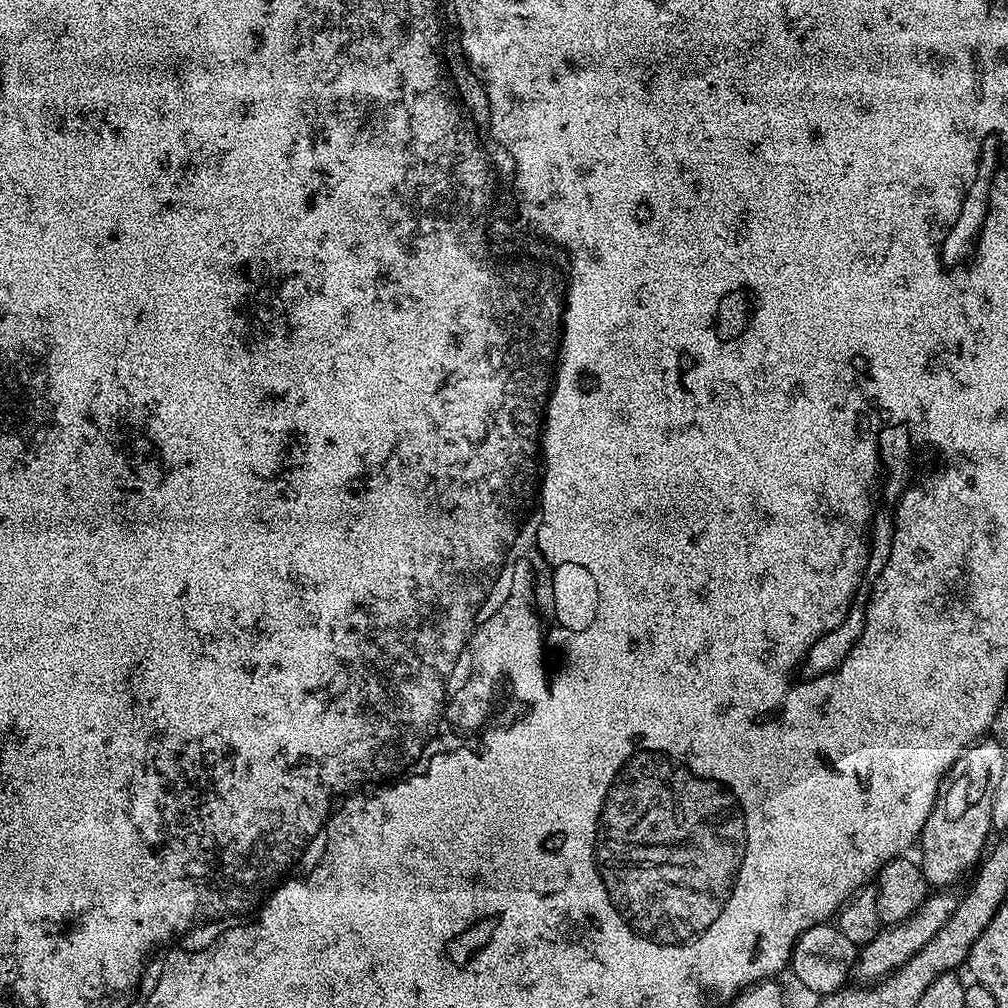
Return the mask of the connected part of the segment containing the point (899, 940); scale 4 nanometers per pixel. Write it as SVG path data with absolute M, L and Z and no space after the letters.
M936 890L929 894L922 902L922 906L910 918L906 918L901 924L890 924L881 927L880 933L876 935L866 945L859 949L856 958L856 967L854 969L855 979L864 981L860 982L879 982L885 976L891 976L896 969L902 967L911 956L918 954L918 950L922 950L922 946L926 946L926 942L930 942L930 938L934 938L934 934L938 934L938 930L942 930L942 926L950 918L950 914L954 914L954 910L960 904L960 896L952 890Z

